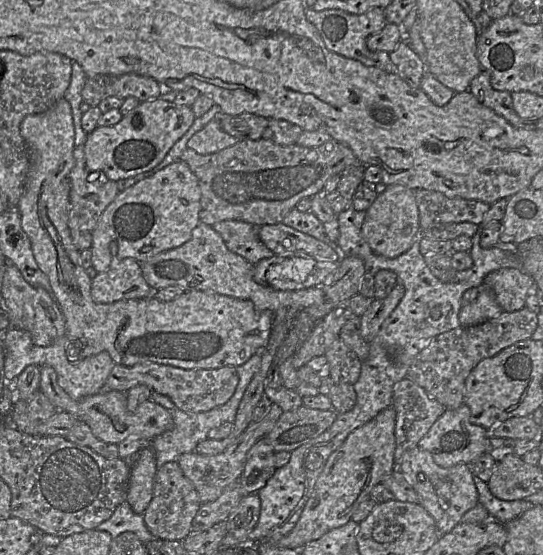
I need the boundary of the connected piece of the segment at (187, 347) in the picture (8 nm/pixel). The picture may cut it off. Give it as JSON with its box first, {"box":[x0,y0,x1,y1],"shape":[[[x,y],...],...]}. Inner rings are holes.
{"box":[18,97,274,369],"shape":[[[62,97],[48,110],[24,117],[20,133],[29,152],[29,169],[23,193],[18,202],[21,225],[28,235],[35,260],[47,275],[53,295],[66,321],[66,335],[82,344],[80,358],[87,358],[106,351],[118,365],[163,364],[182,369],[215,369],[238,367],[267,346],[271,334],[274,313],[259,311],[250,300],[205,292],[185,291],[171,301],[160,301],[153,296],[126,299],[115,303],[95,302],[91,295],[92,279],[80,264],[80,251],[74,246],[68,227],[70,211],[69,173],[75,164],[75,129],[70,103]]]}

